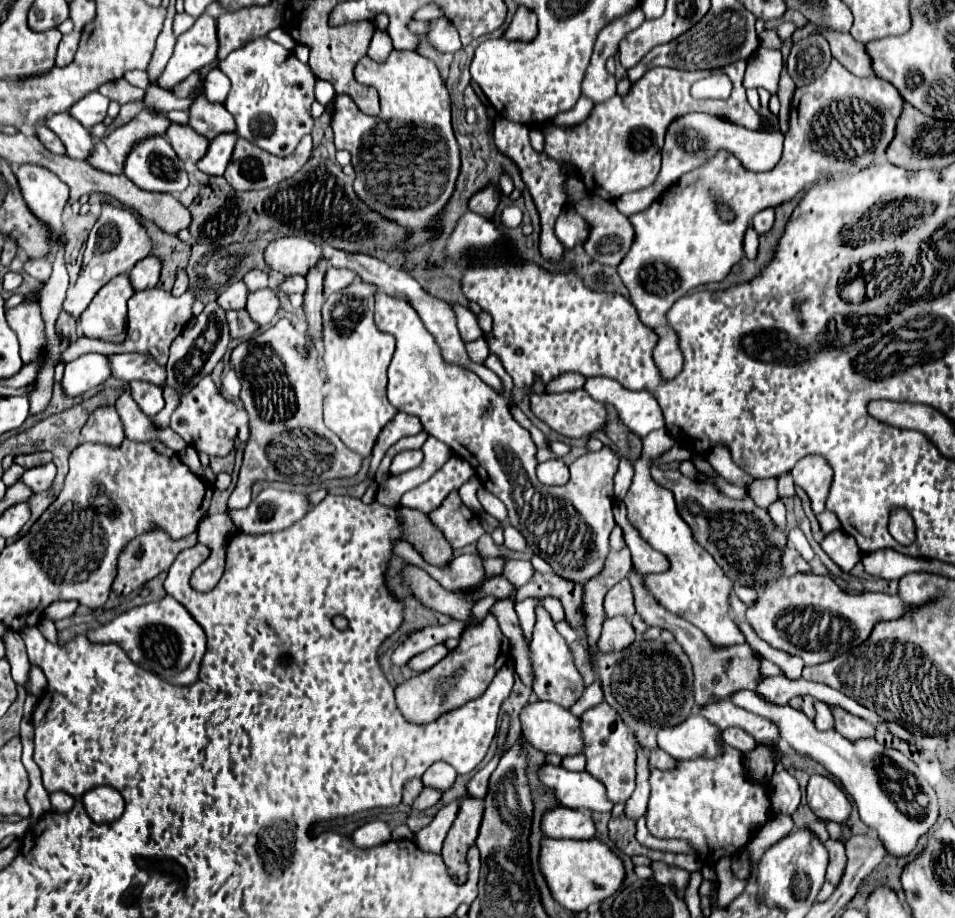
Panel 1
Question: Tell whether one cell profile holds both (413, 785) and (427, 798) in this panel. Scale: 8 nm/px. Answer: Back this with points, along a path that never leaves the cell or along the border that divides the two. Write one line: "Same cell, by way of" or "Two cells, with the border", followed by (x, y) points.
Two cells, with the border (410, 806), (414, 803), (414, 800), (423, 792), (423, 787)

